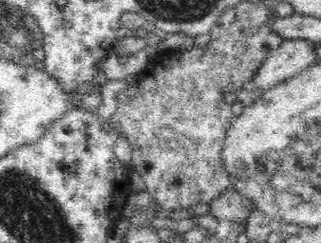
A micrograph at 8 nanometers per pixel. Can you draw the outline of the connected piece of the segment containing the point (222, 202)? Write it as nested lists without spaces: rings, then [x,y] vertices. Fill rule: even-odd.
[[[229,188],[219,198],[215,198],[210,203],[209,210],[217,220],[238,220],[244,222],[249,216],[249,213],[255,209],[254,204],[249,198],[234,188]]]

